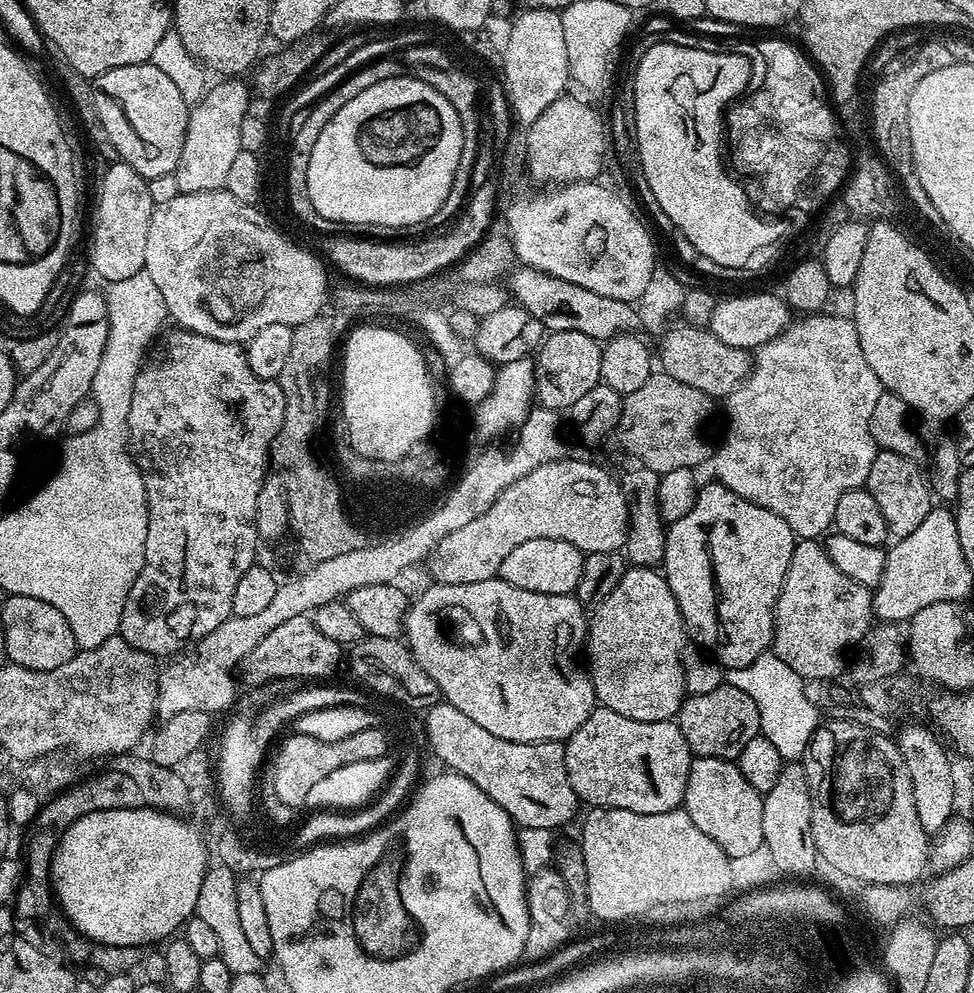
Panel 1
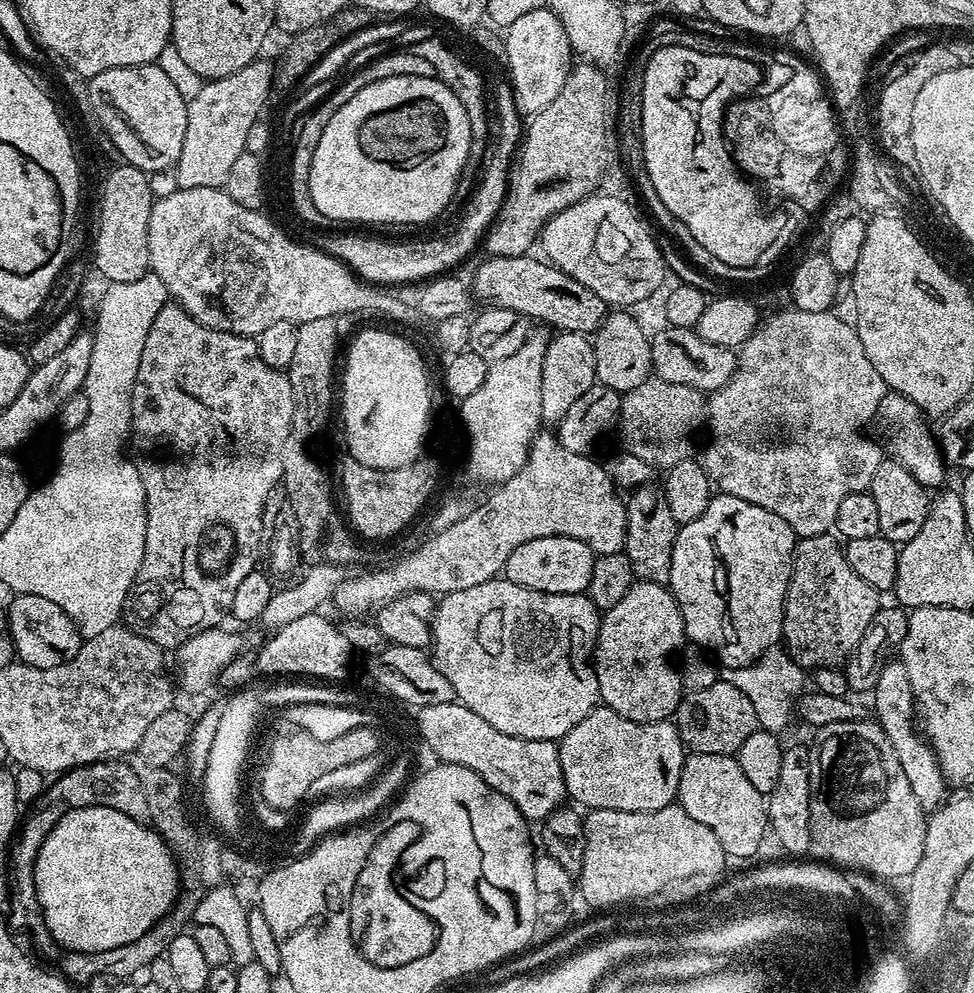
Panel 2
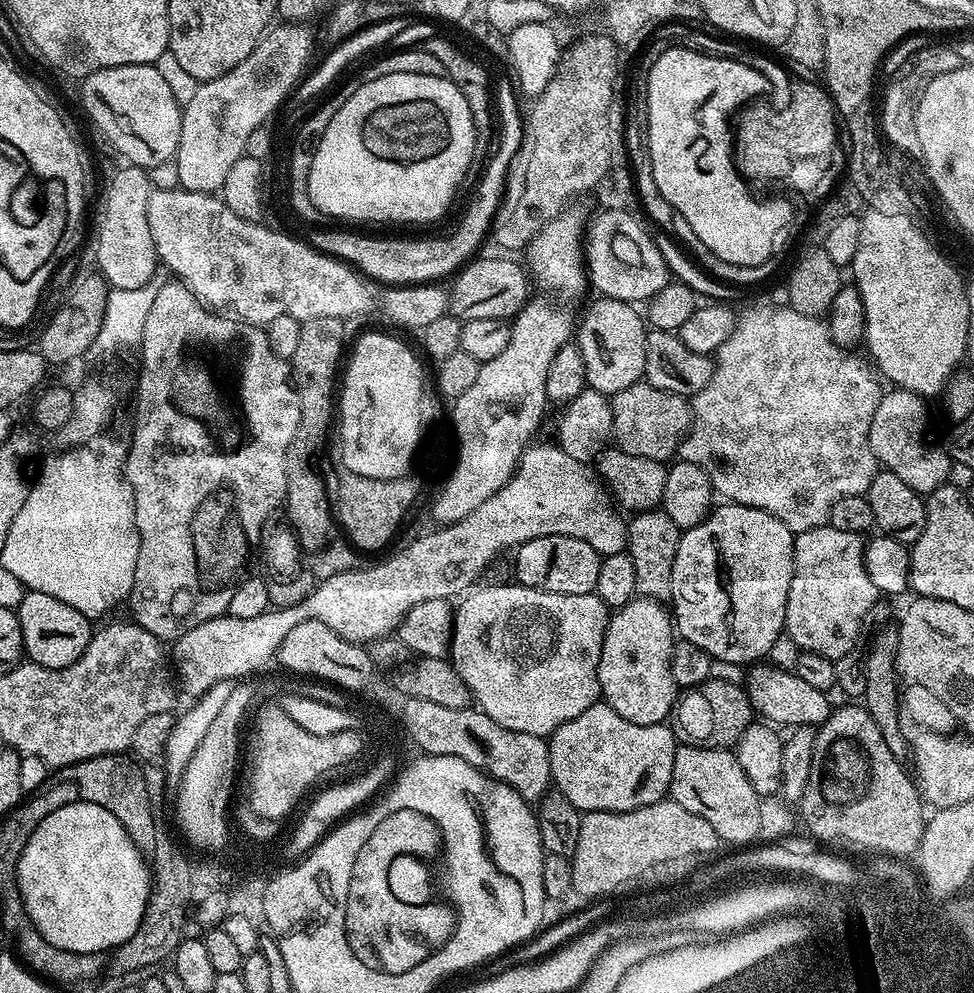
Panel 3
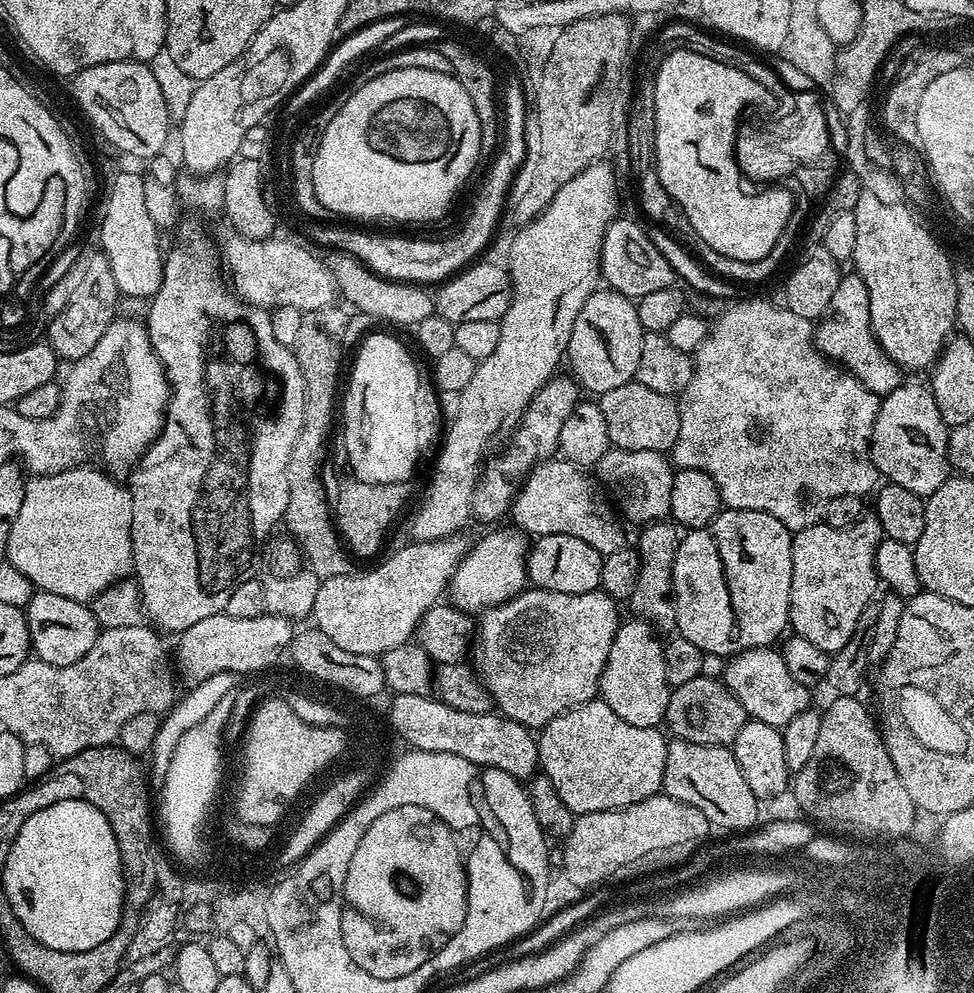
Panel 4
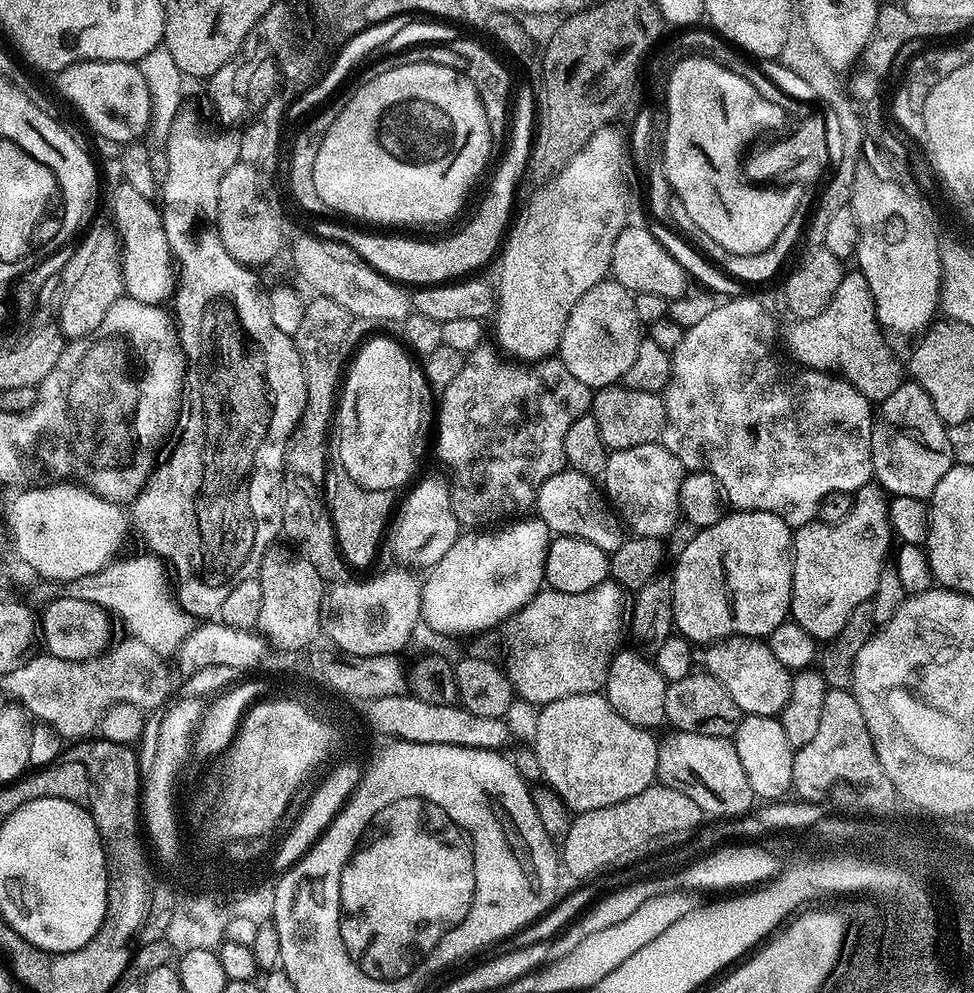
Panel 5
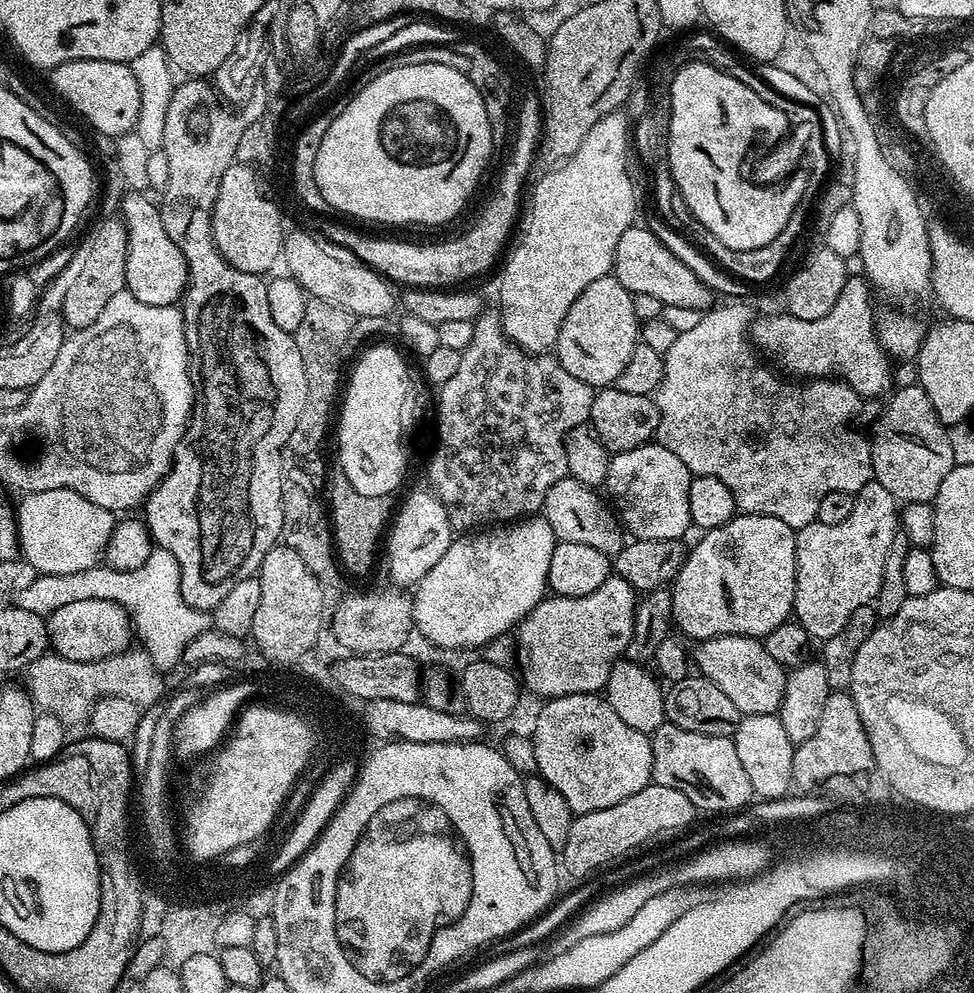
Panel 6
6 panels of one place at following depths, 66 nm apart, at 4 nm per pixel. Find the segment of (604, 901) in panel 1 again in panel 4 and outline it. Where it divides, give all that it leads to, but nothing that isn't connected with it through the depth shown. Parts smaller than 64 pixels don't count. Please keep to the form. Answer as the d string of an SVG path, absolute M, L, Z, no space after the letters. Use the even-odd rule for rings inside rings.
M663 794L642 798L642 802L625 808L585 812L573 819L572 829L562 840L562 873L583 890L592 890L595 884L622 879L628 868L655 869L663 852L678 858L691 857L709 839L708 831L710 825L702 810Z

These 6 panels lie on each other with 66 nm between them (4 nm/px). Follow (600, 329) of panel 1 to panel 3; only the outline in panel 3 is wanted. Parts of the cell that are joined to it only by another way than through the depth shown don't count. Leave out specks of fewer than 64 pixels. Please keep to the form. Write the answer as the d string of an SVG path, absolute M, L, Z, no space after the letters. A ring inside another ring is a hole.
M475 257L457 273L456 282L449 289L449 313L458 320L510 320L524 308L530 299L530 276L525 267L511 257Z

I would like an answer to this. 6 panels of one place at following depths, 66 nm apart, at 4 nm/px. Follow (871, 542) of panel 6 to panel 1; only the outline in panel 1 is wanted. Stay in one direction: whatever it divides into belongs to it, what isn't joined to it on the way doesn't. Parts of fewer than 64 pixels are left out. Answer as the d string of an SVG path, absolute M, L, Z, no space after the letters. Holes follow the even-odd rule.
M797 539L776 603L776 630L772 633L775 653L805 682L835 681L843 668L845 671L850 653L874 623L872 598L870 589L848 578L830 562L819 539Z

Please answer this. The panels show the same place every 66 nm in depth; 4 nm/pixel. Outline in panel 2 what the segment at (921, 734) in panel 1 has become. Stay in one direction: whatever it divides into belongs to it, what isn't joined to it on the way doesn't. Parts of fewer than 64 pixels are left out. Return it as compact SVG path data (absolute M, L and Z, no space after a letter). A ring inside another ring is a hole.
M899 658L886 661L881 666L880 672L875 673L875 678L876 684L872 686L870 693L870 708L874 713L875 721L886 734L886 738L890 738L890 746L894 746L894 754L898 758L898 763L902 765L902 771L906 774L906 779L910 782L910 790L914 790L914 798L918 798L918 806L922 806L925 814L931 814L949 799L950 793L948 791L950 791L950 788L945 781L944 771L940 768L936 751L932 749L932 745L921 733L920 736L916 733L916 724L912 721L912 715L916 712L918 697L912 692L904 661Z

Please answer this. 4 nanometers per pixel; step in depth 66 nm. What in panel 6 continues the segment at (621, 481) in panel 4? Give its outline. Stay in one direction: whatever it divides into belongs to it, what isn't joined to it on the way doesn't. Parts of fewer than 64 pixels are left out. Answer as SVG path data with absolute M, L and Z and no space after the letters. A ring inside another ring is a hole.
M649 442L634 450L615 453L608 462L608 479L606 481L607 495L612 495L611 503L618 513L618 520L628 527L628 536L637 540L680 540L693 527L690 514L690 482L694 473L664 444Z

